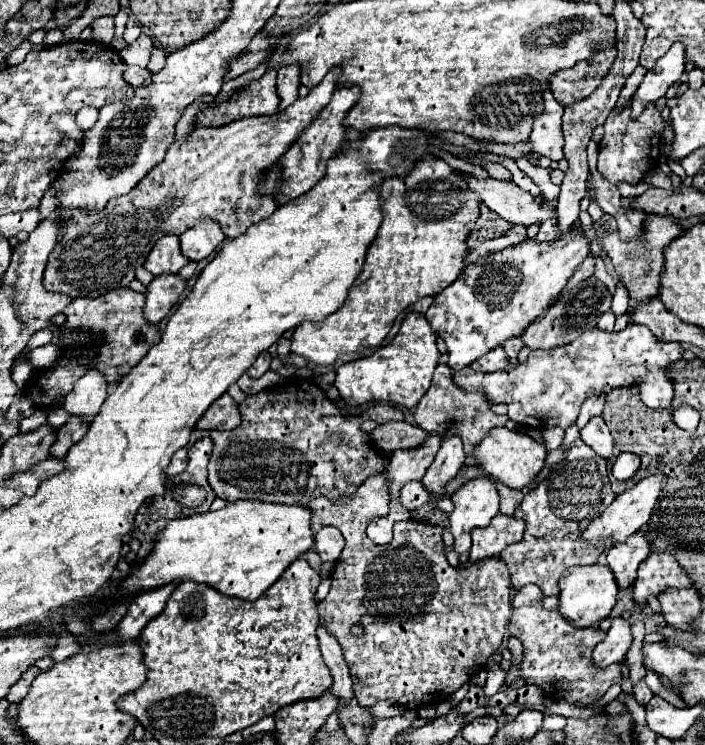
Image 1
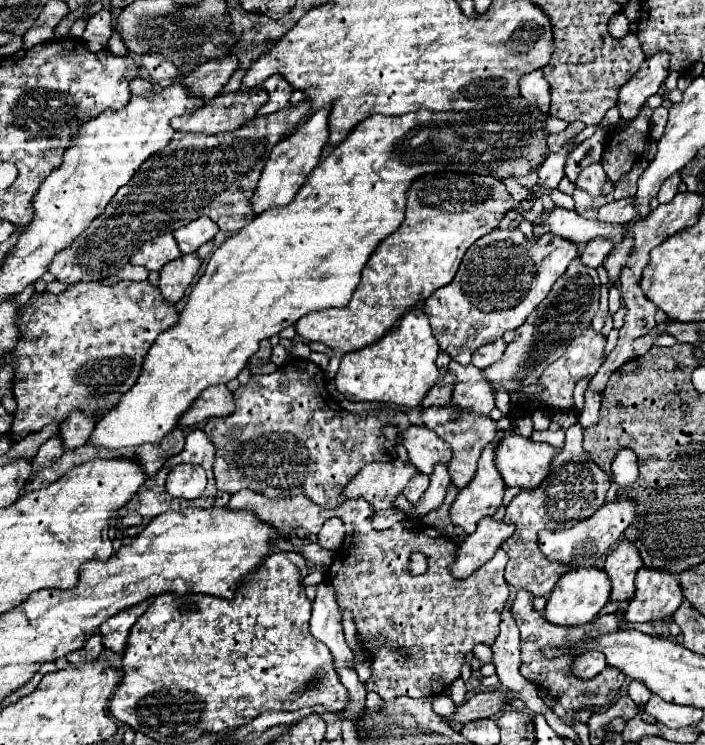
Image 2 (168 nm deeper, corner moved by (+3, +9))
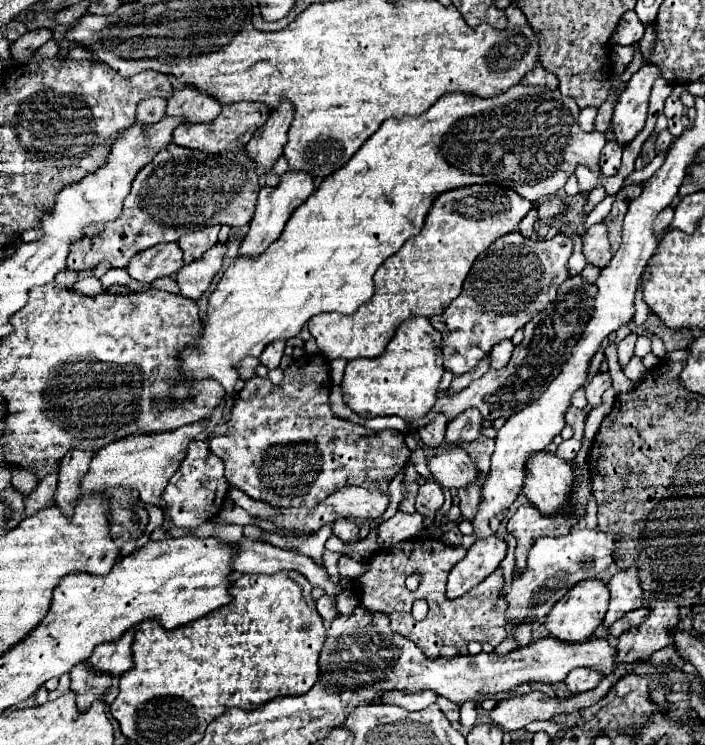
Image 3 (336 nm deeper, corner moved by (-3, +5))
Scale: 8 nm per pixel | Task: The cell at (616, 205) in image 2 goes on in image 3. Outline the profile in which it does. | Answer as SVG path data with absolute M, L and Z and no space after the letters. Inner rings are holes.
M594 224L584 236L582 236L582 252L586 256L586 264L592 264L596 268L606 268L612 260L612 250L606 234L606 224Z

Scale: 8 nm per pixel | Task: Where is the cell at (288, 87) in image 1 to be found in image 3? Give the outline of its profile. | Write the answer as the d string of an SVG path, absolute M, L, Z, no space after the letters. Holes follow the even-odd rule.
M284 100L276 112L268 118L268 122L256 130L252 140L246 144L246 154L258 164L258 176L266 174L282 156L282 148L286 144L286 134L292 122L292 106Z

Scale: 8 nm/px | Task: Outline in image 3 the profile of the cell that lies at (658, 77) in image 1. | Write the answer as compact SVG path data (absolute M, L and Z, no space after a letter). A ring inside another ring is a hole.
M646 64L630 78L630 82L626 84L626 90L620 94L612 114L612 130L620 146L630 144L634 136L644 128L650 88L656 78L660 78L658 66Z

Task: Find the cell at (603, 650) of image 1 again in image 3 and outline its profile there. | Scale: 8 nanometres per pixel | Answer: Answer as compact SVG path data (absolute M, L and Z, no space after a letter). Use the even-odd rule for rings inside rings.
M574 668L570 672L570 676L566 676L564 684L566 684L566 688L572 694L578 694L578 692L594 690L600 680L602 680L602 674L596 672L596 670L590 670L590 668Z

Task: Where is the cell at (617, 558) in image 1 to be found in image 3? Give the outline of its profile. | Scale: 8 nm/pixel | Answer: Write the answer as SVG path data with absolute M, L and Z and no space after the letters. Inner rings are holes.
M628 568L612 576L612 580L608 582L608 590L610 590L610 608L604 618L606 628L610 628L626 612L642 608L644 604L644 590L640 588L636 568Z

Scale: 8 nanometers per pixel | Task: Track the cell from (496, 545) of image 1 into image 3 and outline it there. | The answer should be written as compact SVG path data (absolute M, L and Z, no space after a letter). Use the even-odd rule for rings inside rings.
M490 536L490 538L480 538L464 556L464 560L460 560L450 576L448 576L448 590L446 590L446 598L458 598L462 594L466 594L468 590L472 590L476 584L480 584L486 576L490 576L500 562L506 556L506 542Z

